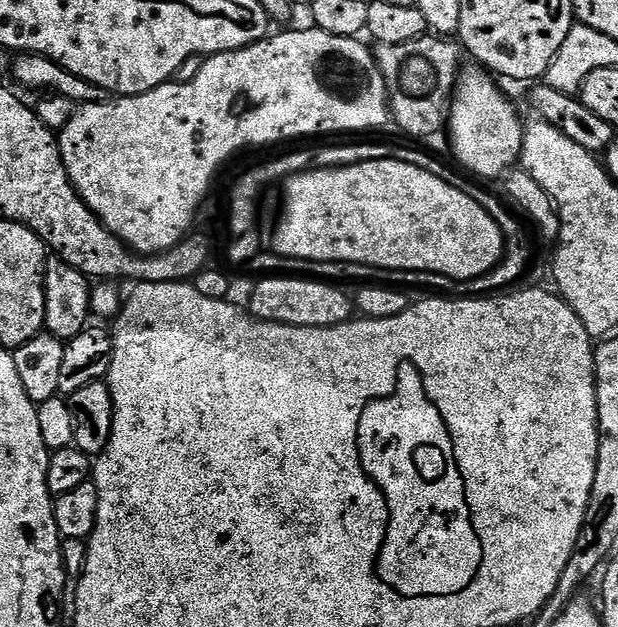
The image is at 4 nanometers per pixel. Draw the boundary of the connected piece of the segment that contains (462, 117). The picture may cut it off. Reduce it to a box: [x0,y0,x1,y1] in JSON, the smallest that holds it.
[446,66,526,181]

